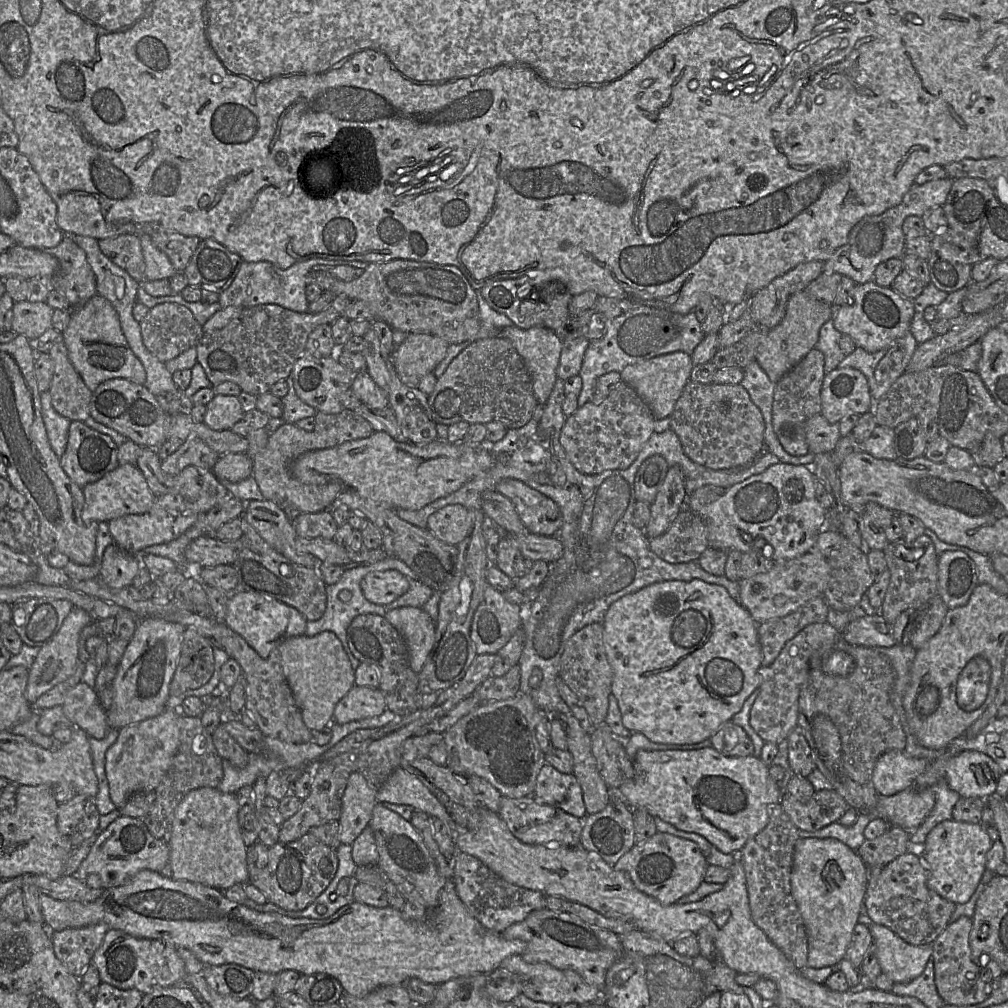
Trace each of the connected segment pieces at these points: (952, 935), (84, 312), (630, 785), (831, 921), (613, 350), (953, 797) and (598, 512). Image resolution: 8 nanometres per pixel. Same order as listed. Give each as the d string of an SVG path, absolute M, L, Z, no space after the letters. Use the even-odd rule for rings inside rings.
M961 916L956 921L949 922L932 942L931 959L934 962L935 985L945 1004L964 1006L977 1004L984 1000L982 987L988 985L988 983L982 978L981 966L986 967L990 957L987 954L982 954L980 956L980 965L974 962L969 943L971 930L972 918Z
M96 294L83 305L71 308L70 321L62 336L69 360L90 391L115 378L145 385L146 371L123 334L116 310L101 295Z
M704 747L700 749L692 750L664 750L664 751L646 751L640 750L633 760L634 768L636 770L636 776L632 780L624 780L621 786L613 791L623 799L631 810L643 809L647 811L652 817L658 817L664 822L667 822L679 830L697 833L707 839L712 845L714 845L719 851L724 854L737 855L741 849L745 846L746 842L763 830L769 821L769 808L770 805L781 803L782 792L779 784L772 779L769 774L769 766L767 766L760 757L755 756L724 756L715 750L713 747Z
M799 838L791 871L792 895L807 932L811 968L837 965L844 957L858 923L867 887L867 866L856 851L835 838Z
M637 305L634 309L617 316L610 322L605 335L590 341L585 352L579 372L582 390L578 395L578 408L591 400L600 376L612 371L621 374L622 370L630 364L675 351L692 355L704 336L701 323L694 311L680 314L664 308Z
M946 781L931 786L931 789L935 793L935 805L926 819L915 831L908 831L910 832L911 843L924 843L929 832L936 825L944 820L952 820L953 807L961 798L961 795L951 789Z
M557 377L545 403L544 414L539 421L531 418L521 428L508 429L501 440L487 443L487 449L494 458L490 469L468 481L457 491L421 509L395 509L402 520L419 528L427 528L428 517L447 505L461 504L468 509L481 510L483 494L495 490L498 482L504 478L520 480L558 504L563 524L557 536L563 544L564 551L557 561L549 562L550 572L541 586L538 597L533 601L530 609L524 610L523 629L526 638L519 661L520 692L529 695L537 707L548 714L571 712L556 686L560 659L567 641L583 627L595 622L602 623L610 605L621 597L657 582L701 579L723 586L735 601L741 603L738 581L731 581L725 575L710 574L696 561L669 563L650 549L649 538L644 530L633 524L633 511L637 501L635 476L641 463L649 456L658 454L665 458L669 467L680 466L688 495L705 485L729 488L780 462L773 453L764 450L747 466L710 469L692 461L685 454L679 437L670 428L661 433L654 432L628 468L605 470L600 474L583 474L569 461L560 443L560 433L566 422L562 409L566 396L564 382ZM538 427L545 430L544 436L538 436ZM520 436L528 439L525 448L517 443ZM535 668L542 671L542 679L535 688L532 688L529 679Z

